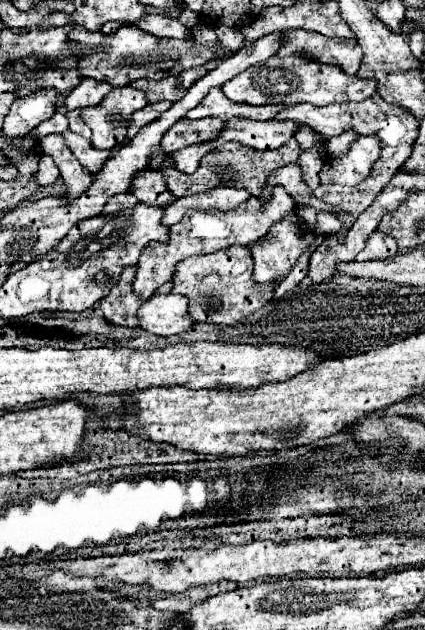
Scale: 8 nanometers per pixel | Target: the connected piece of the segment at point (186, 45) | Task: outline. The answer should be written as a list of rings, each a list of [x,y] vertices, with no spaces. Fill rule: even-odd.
[[[76,25],[68,37],[76,43],[86,43],[92,49],[88,55],[92,61],[98,57],[98,63],[82,63],[80,75],[108,81],[112,87],[124,87],[130,81],[140,79],[140,77],[162,79],[168,75],[178,75],[184,69],[204,65],[216,57],[214,49],[198,45],[192,37],[188,37],[188,39],[160,39],[160,37],[154,37],[154,35],[138,29],[138,27],[120,27],[116,33],[104,35],[100,31],[90,33],[84,27]]]

